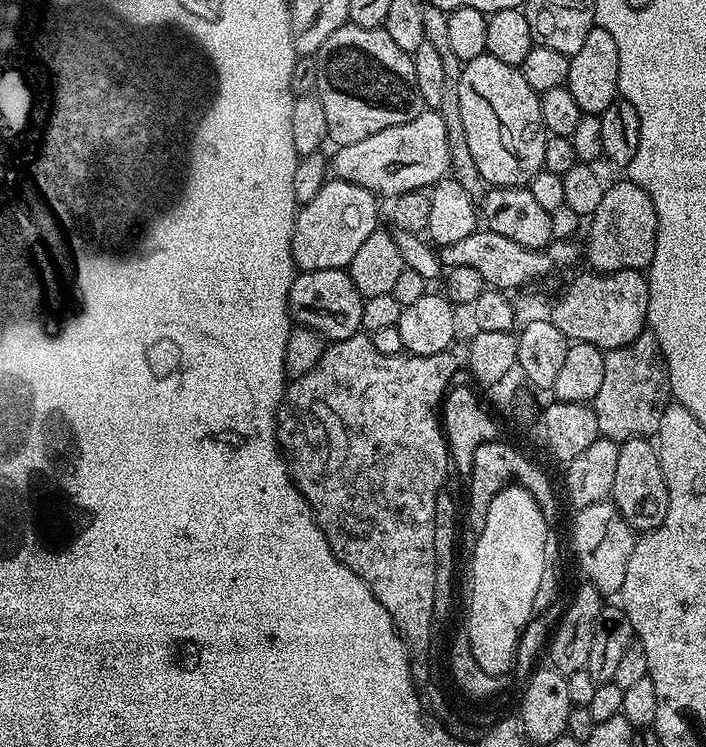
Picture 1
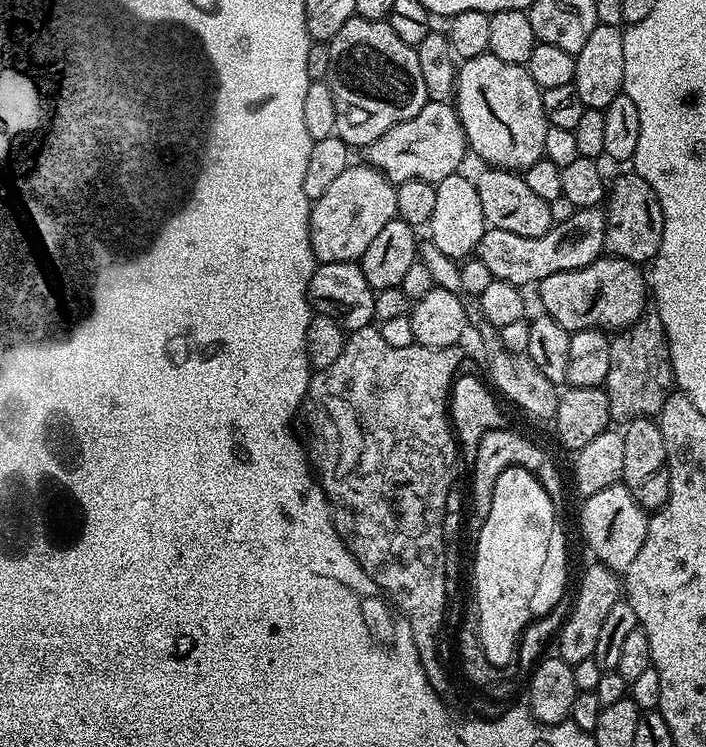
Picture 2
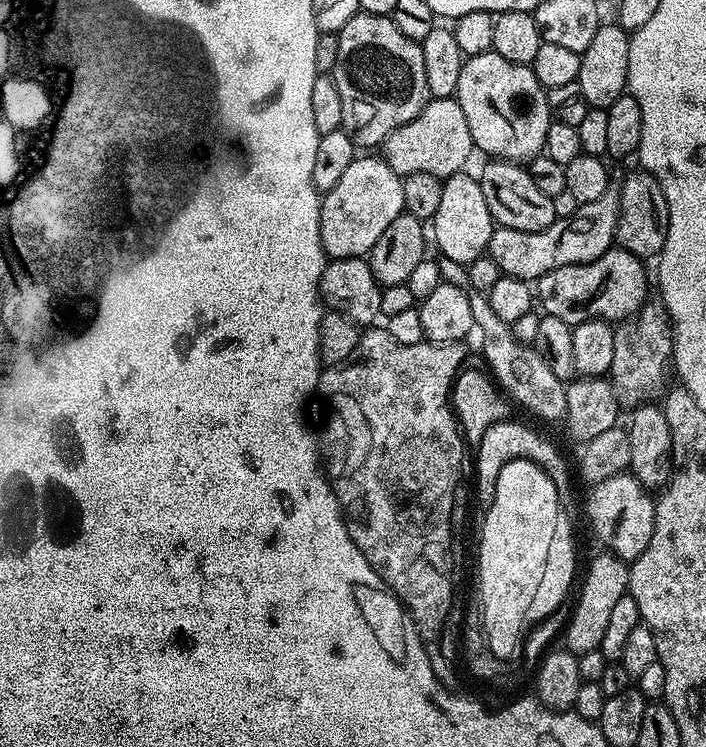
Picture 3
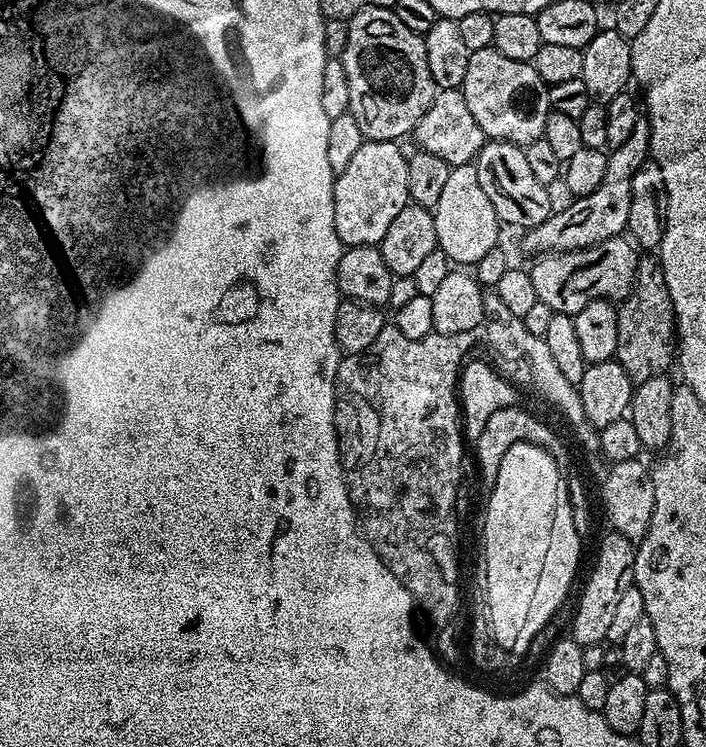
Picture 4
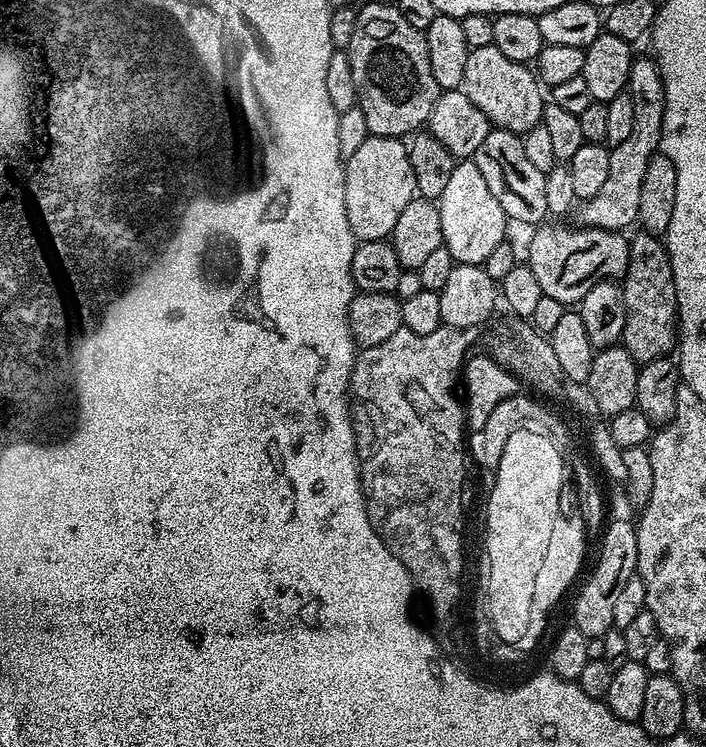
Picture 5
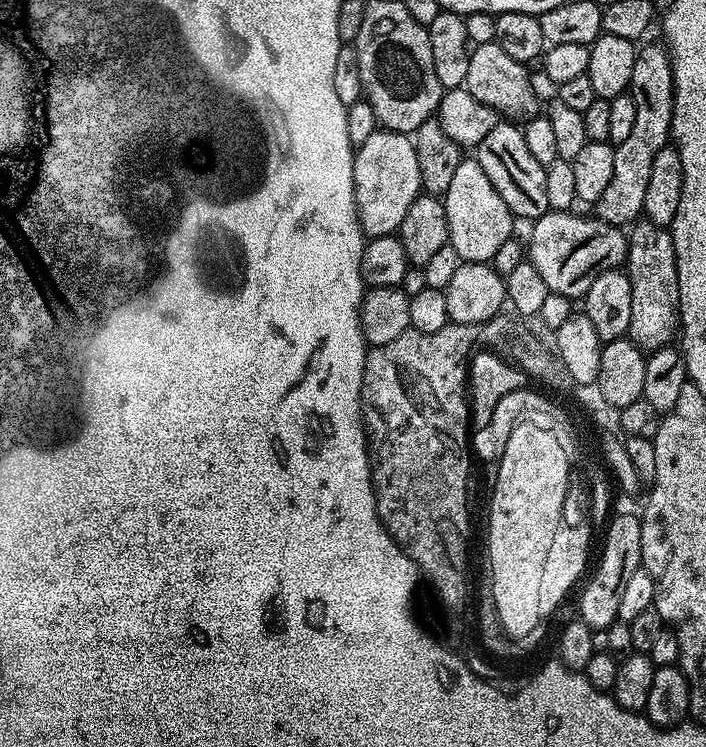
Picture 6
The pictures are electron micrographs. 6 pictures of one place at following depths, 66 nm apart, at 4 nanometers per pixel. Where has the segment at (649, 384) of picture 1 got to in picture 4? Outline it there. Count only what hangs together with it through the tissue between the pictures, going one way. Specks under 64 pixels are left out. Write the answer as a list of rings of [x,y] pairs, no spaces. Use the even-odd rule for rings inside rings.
[[[641,259],[632,293],[624,297],[618,308],[618,346],[614,359],[630,374],[633,382],[639,382],[665,375],[677,356],[676,315],[662,266],[659,259]]]

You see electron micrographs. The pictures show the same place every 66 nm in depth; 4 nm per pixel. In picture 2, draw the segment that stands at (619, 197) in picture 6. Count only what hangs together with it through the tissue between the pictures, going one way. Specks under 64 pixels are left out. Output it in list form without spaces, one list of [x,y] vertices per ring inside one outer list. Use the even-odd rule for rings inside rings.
[[[599,207],[579,209],[566,222],[555,223],[550,231],[538,238],[510,234],[510,230],[489,227],[482,234],[474,256],[490,270],[492,279],[510,282],[519,288],[539,284],[551,274],[581,269],[599,259],[604,252],[607,215]]]

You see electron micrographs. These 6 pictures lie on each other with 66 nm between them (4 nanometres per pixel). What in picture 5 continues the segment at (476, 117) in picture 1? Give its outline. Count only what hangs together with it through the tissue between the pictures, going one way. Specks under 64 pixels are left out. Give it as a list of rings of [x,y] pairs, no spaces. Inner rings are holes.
[[[493,44],[473,48],[469,51],[466,58],[466,74],[464,75],[462,89],[469,96],[474,106],[482,110],[492,126],[505,128],[507,132],[523,134],[532,128],[537,128],[543,121],[546,96],[545,93],[544,96],[540,93],[542,85],[535,71],[529,65],[519,64],[510,58],[506,58],[506,54],[502,54],[502,50],[498,50]]]

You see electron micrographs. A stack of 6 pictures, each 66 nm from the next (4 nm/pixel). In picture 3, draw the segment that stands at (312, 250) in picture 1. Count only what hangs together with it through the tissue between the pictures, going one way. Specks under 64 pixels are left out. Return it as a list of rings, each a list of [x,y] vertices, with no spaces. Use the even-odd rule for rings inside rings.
[[[360,154],[346,166],[338,186],[323,193],[320,202],[320,237],[324,251],[331,259],[367,257],[374,242],[394,218],[404,212],[402,176],[396,173],[384,158],[376,154]]]

